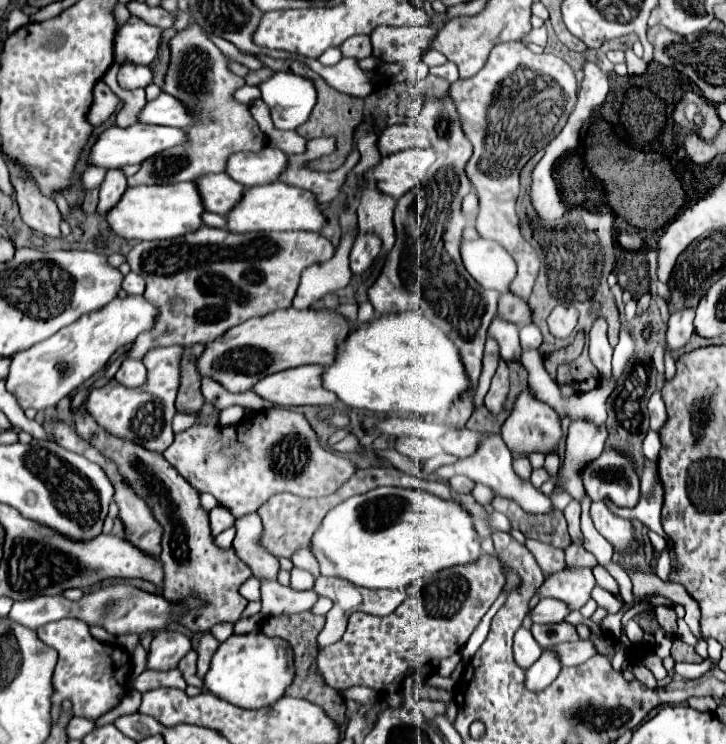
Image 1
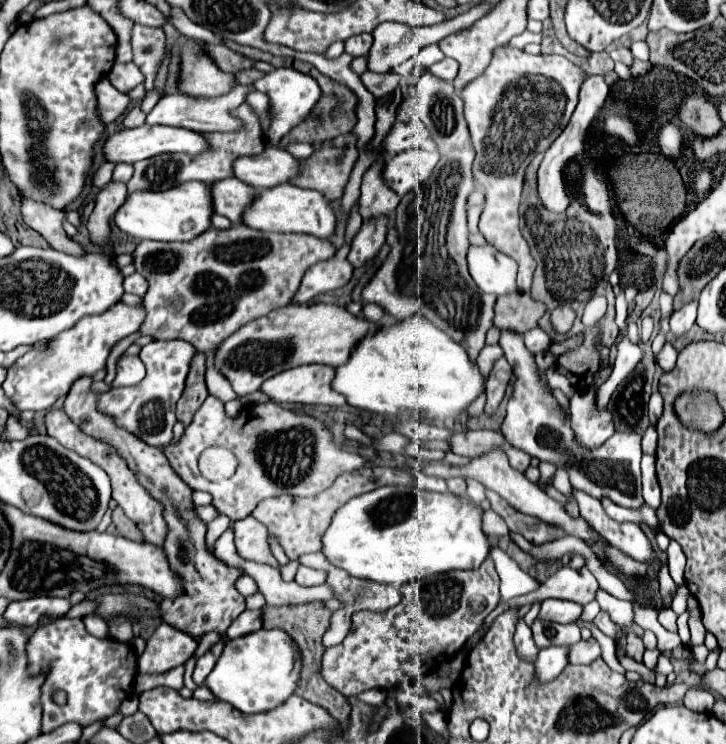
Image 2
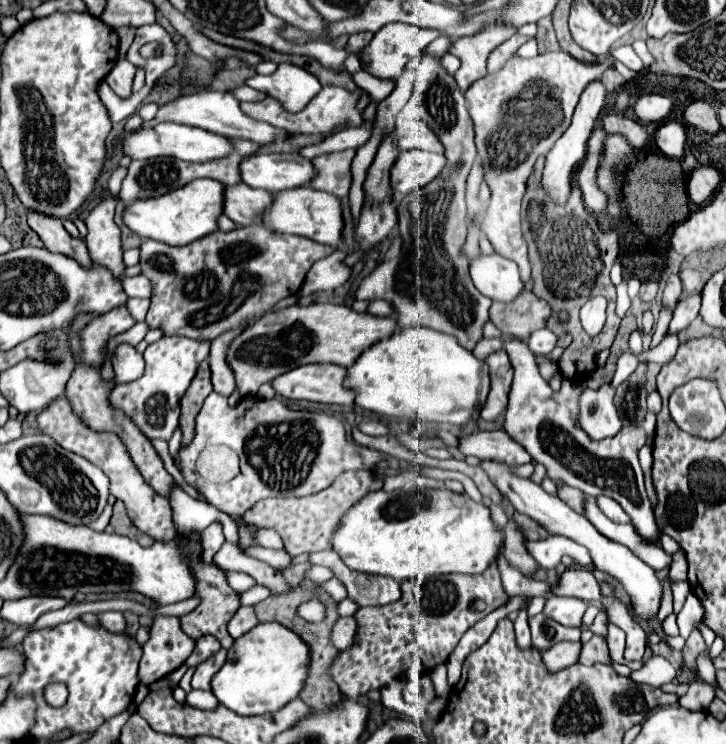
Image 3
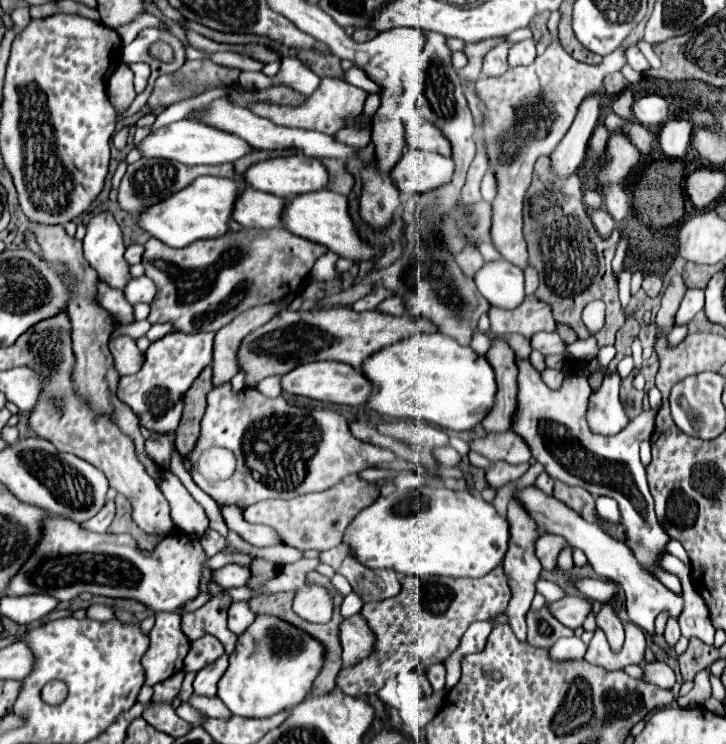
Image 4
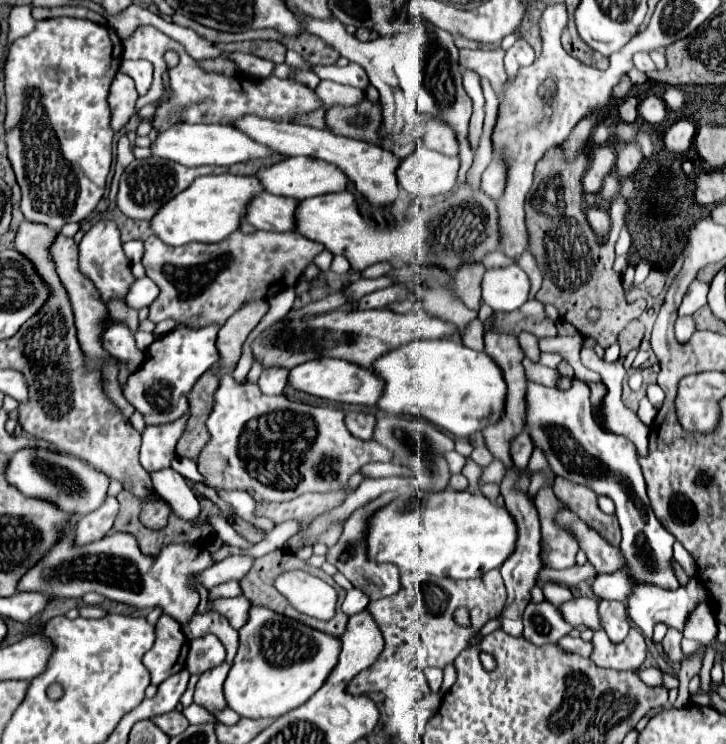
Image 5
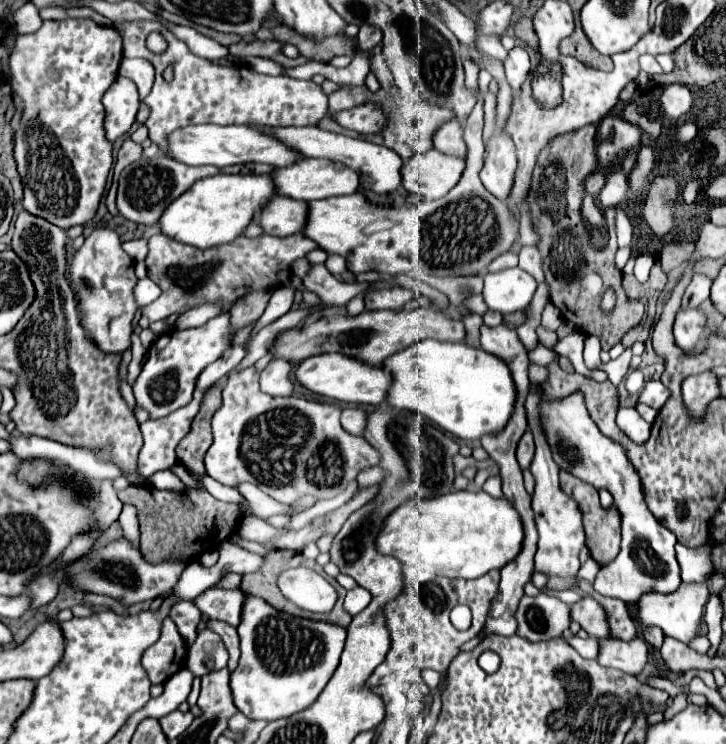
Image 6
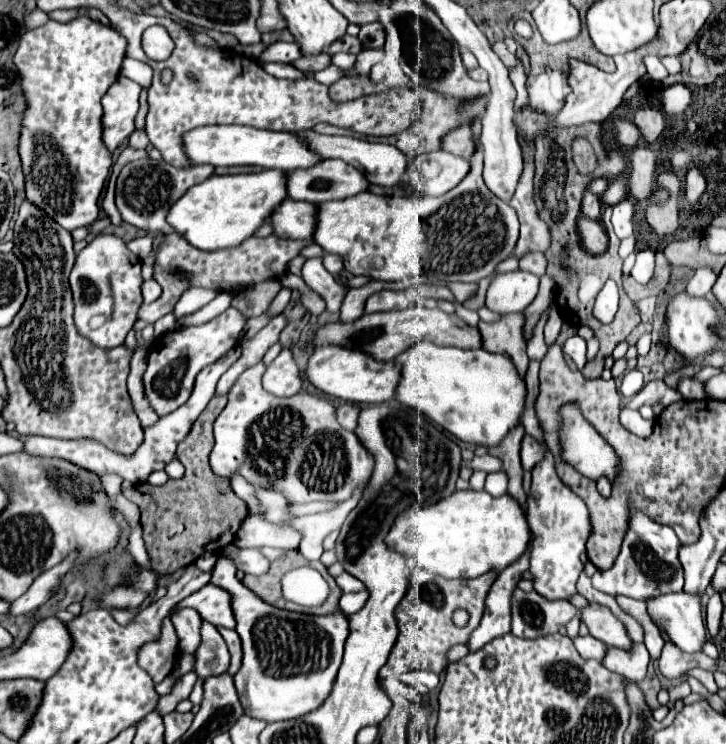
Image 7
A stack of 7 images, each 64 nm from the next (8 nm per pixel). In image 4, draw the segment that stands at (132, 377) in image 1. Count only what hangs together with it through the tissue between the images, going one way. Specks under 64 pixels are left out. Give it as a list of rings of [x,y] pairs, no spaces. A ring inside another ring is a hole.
[[[116,336],[110,338],[110,352],[114,356],[116,362],[116,370],[120,372],[120,376],[128,376],[128,374],[136,374],[144,362],[144,354],[138,350],[134,338],[130,336]]]

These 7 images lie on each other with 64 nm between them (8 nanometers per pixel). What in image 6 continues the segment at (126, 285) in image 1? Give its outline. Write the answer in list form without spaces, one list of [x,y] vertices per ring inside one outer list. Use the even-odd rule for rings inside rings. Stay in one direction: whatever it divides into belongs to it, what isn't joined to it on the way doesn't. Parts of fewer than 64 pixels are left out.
[[[144,278],[144,280],[140,280],[140,282],[136,284],[136,288],[134,288],[134,296],[136,296],[136,300],[138,300],[138,311],[136,315],[139,316],[134,317],[132,322],[133,327],[140,319],[140,309],[142,306],[146,306],[146,304],[154,302],[154,300],[160,296],[160,286],[158,286],[156,282],[152,282],[150,278]]]

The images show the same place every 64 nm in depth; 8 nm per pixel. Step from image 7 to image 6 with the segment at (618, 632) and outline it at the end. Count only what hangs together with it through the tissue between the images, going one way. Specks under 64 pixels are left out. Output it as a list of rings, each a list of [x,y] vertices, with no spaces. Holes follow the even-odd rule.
[[[582,598],[578,604],[572,606],[572,620],[576,620],[590,636],[598,640],[614,638],[608,624],[606,610],[602,608],[602,604],[598,604],[592,598]]]

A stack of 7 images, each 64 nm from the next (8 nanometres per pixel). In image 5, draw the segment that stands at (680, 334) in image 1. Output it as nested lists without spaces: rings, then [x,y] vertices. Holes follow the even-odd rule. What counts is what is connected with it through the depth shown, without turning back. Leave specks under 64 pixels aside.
[[[694,280],[682,300],[682,306],[678,310],[680,316],[686,316],[686,314],[694,314],[698,308],[702,308],[706,304],[706,296],[708,296],[708,290],[710,290],[710,284],[706,282],[700,282],[700,280]]]

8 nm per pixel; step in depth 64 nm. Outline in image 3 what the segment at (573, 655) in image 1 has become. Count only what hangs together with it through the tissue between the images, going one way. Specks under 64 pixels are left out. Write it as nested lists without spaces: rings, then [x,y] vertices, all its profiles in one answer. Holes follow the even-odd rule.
[[[594,636],[590,642],[586,642],[586,644],[582,646],[580,662],[586,664],[586,666],[592,666],[592,664],[612,666],[612,660],[610,660],[610,656],[608,656],[606,638],[604,638],[604,636]]]

